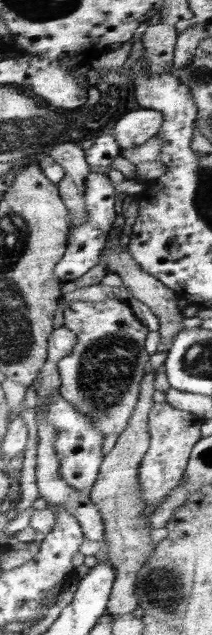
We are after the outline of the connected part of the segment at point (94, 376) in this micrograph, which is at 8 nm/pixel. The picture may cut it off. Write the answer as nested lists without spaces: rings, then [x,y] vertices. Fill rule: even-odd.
[[[71,302],[63,308],[63,317],[63,325],[75,332],[77,343],[72,352],[57,364],[61,376],[59,393],[82,414],[96,418],[96,427],[102,434],[120,434],[132,420],[140,393],[139,384],[148,364],[148,356],[151,356],[144,350],[148,327],[132,314],[130,306],[102,306],[101,302]]]

